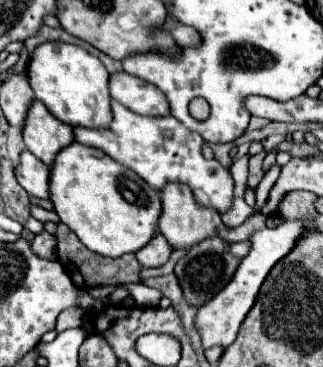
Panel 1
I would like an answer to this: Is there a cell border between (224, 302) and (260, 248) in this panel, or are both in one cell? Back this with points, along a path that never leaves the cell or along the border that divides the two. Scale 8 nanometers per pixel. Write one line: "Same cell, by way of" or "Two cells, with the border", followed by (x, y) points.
Same cell, by way of (243, 274)

